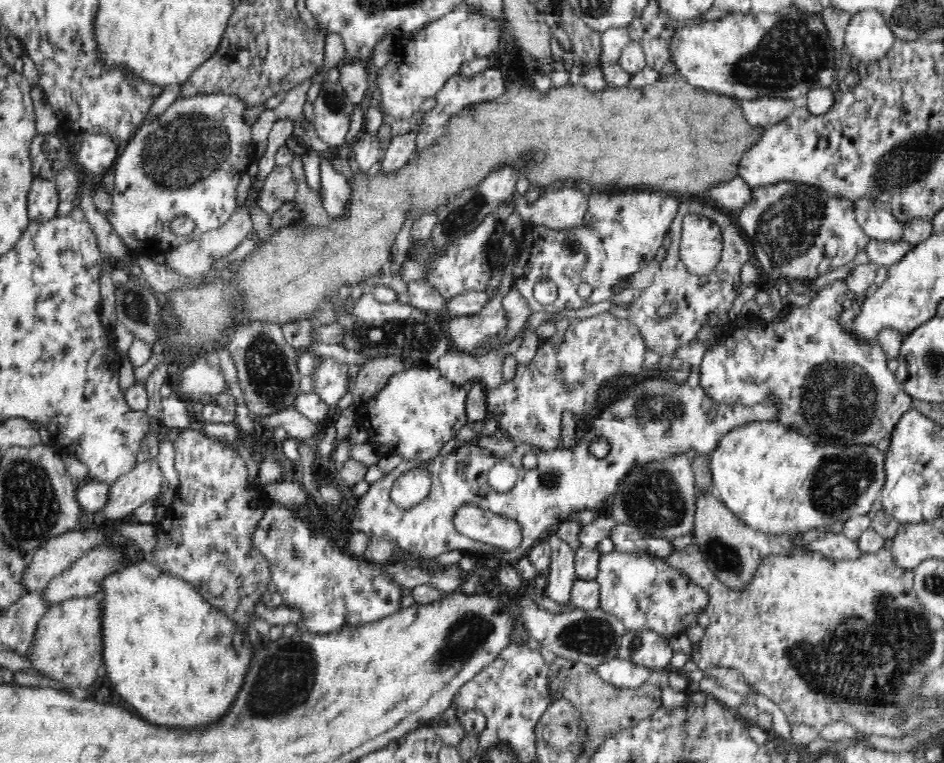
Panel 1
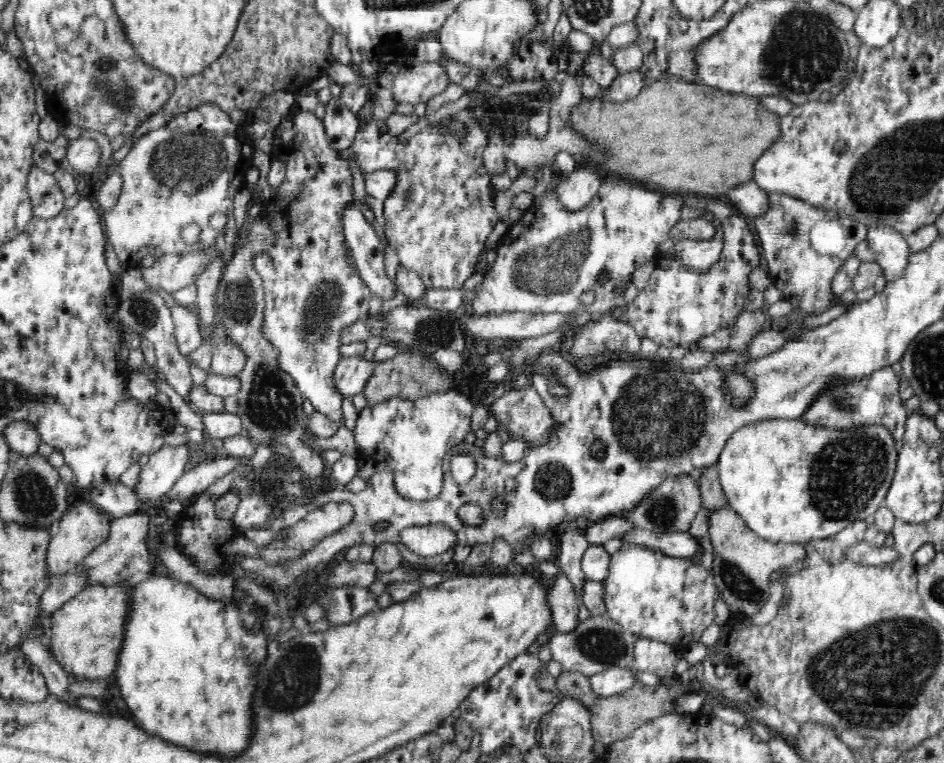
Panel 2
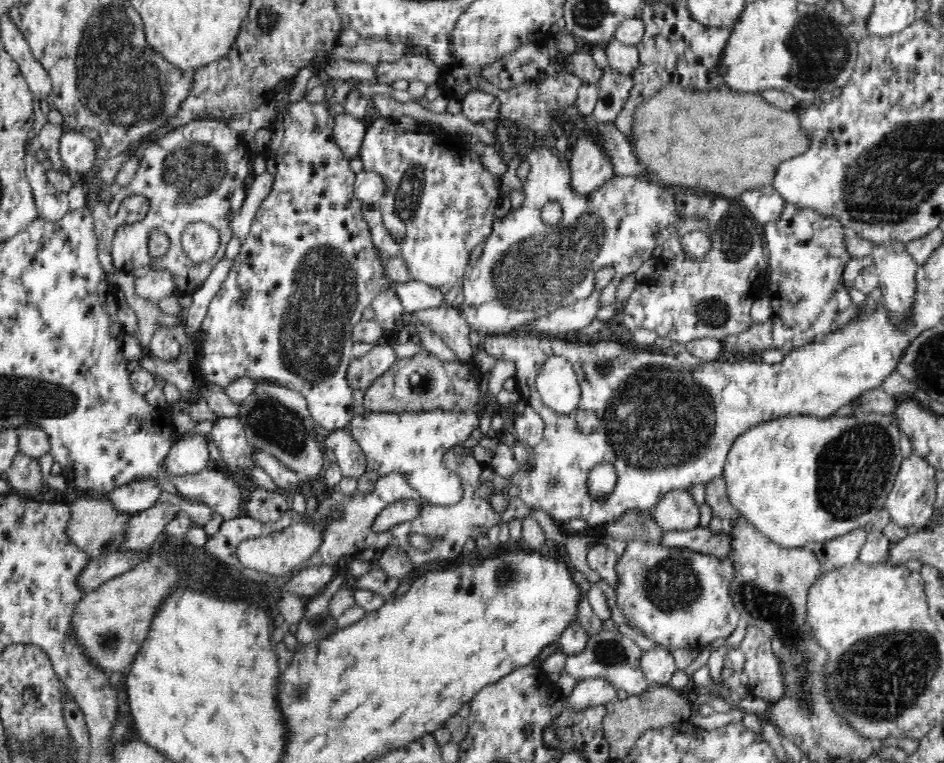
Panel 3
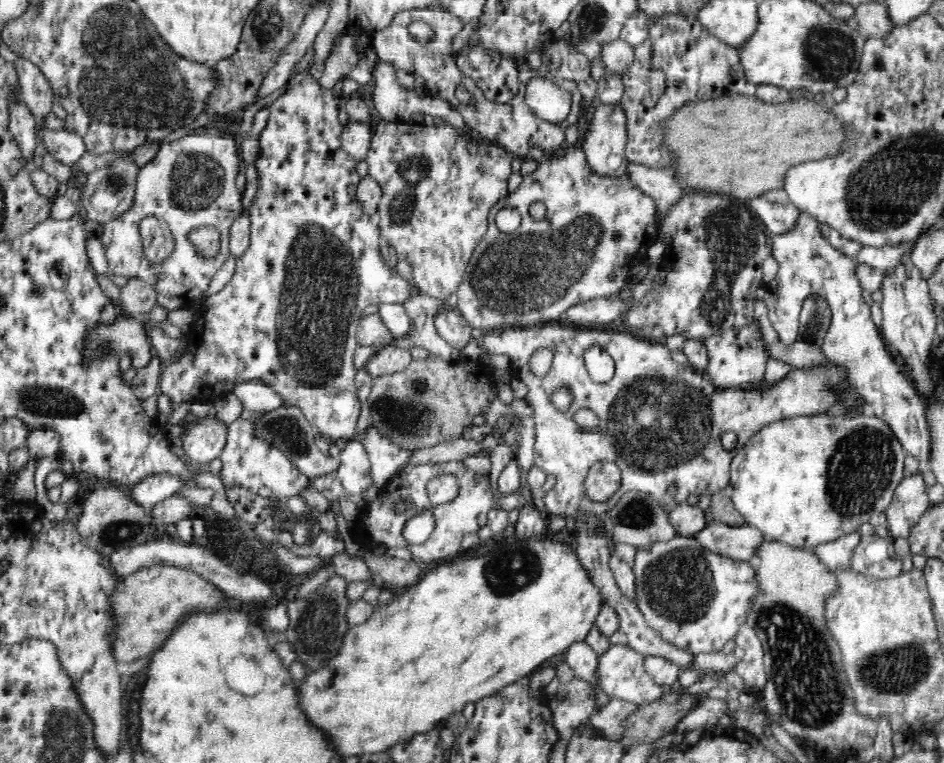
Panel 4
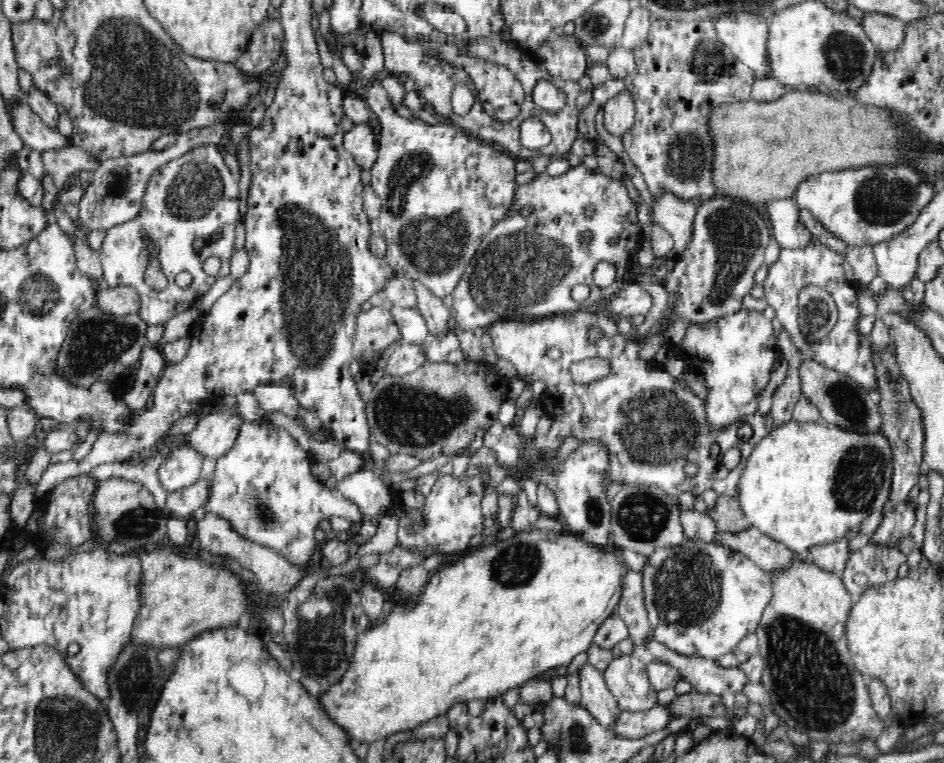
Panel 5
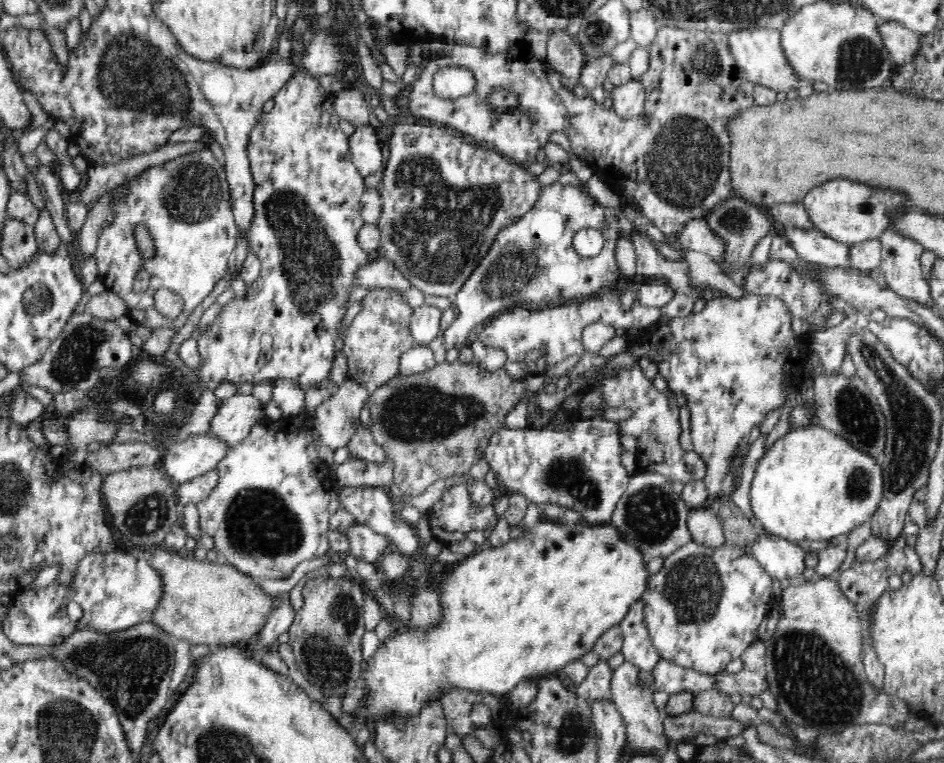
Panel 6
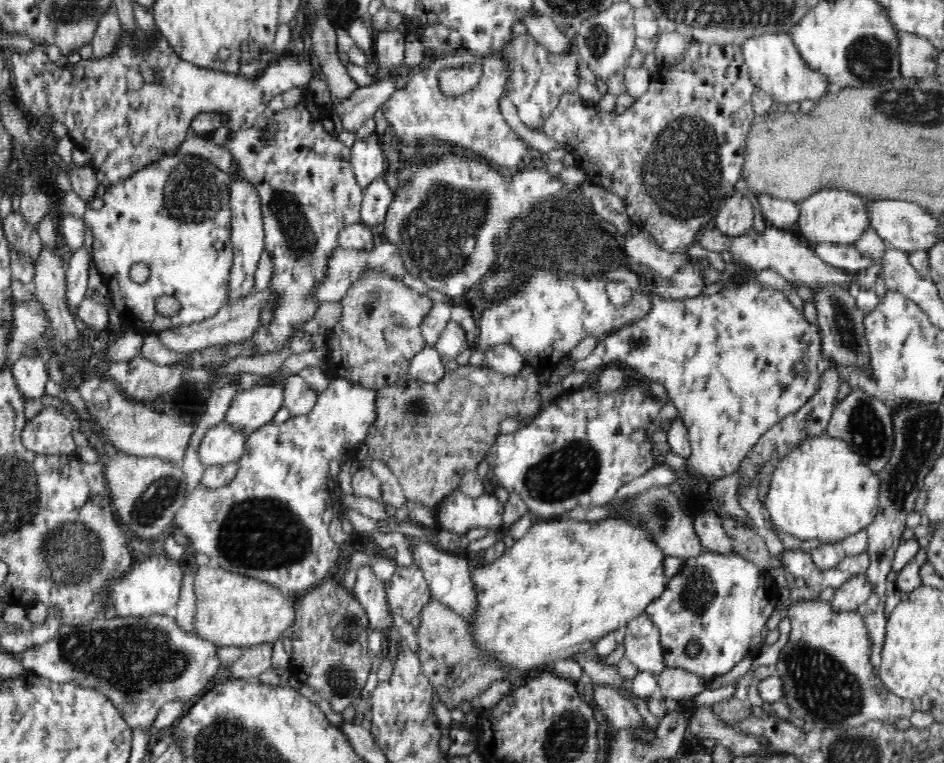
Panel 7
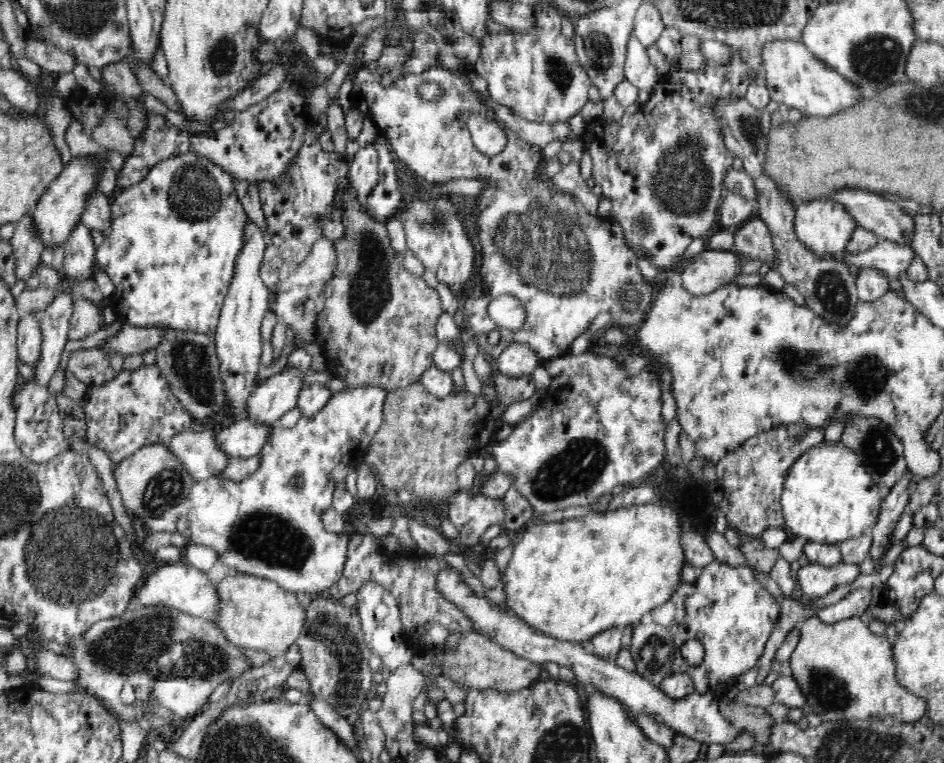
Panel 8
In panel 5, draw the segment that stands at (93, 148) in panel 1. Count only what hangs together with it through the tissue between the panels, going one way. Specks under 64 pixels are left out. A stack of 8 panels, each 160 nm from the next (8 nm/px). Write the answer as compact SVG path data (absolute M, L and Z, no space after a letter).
M20 102L14 108L11 123L14 130L22 137L23 144L42 153L46 150L62 150L72 146L71 137L50 128L44 121L34 114L26 103Z

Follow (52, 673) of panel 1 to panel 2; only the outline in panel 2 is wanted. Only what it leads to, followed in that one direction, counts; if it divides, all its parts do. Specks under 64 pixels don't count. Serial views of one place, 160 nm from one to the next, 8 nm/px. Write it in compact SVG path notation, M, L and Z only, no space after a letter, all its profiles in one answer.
M130 584L86 587L57 608L46 622L52 658L73 682L110 677L116 670L117 652L123 639Z

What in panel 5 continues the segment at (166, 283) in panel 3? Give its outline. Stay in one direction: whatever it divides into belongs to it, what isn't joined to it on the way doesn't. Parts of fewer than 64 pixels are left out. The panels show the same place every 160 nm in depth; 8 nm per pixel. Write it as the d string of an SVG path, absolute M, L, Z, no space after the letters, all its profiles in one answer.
M117 286L98 291L96 306L105 313L126 316L140 312L142 303L136 287Z

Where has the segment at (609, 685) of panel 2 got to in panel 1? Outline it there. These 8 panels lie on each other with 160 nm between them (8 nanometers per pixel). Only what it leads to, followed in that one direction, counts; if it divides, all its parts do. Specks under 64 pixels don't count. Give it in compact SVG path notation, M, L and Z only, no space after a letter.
M618 657L597 666L600 677L617 688L638 688L640 684L648 683L652 671L628 659L622 660Z

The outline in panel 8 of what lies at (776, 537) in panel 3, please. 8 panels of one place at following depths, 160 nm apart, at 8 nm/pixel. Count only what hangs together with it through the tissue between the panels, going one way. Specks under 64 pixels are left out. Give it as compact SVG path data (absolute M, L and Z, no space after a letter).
M821 442L815 447L809 448L802 456L788 467L786 478L781 484L779 496L781 506L781 518L785 526L785 532L799 537L804 542L817 542L826 544L839 544L843 540L856 538L864 532L869 532L879 517L879 504L883 494L868 468L860 460L860 456L851 448L837 442Z

